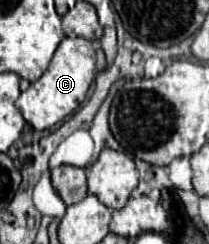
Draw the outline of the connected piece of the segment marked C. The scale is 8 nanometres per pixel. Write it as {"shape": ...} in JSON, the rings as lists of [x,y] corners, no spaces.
{"shape":[[[63,38],[57,46],[45,74],[31,82],[31,86],[17,98],[17,108],[35,130],[49,130],[75,112],[95,80],[96,50],[93,42],[85,38]]]}

